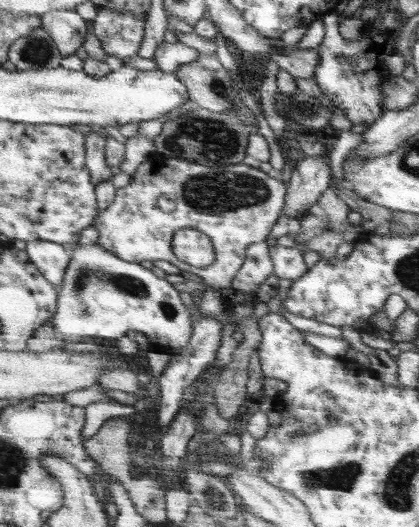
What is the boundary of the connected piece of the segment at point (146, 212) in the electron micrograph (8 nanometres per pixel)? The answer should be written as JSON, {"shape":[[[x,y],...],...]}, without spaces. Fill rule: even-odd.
{"shape":[[[155,153],[137,166],[129,184],[116,189],[113,203],[94,219],[94,226],[99,232],[97,244],[128,263],[167,261],[181,271],[199,276],[212,290],[219,291],[232,286],[235,273],[239,271],[241,263],[245,262],[247,247],[251,243],[266,241],[284,203],[285,185],[277,181],[277,177],[271,179],[267,173],[263,173],[263,168],[254,168],[243,162],[225,167],[209,167],[193,160],[171,159]],[[185,228],[197,229],[213,243],[215,259],[211,266],[194,267],[174,255],[174,235]]]}

